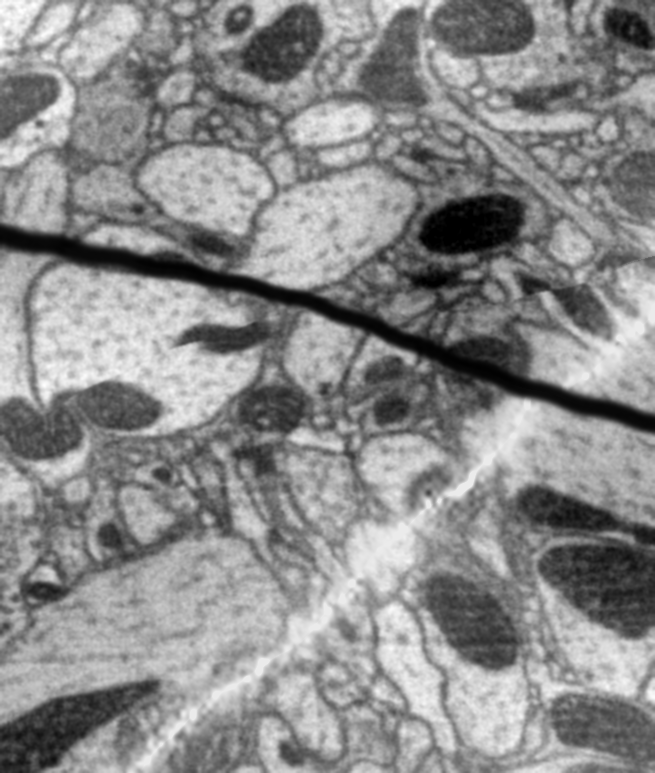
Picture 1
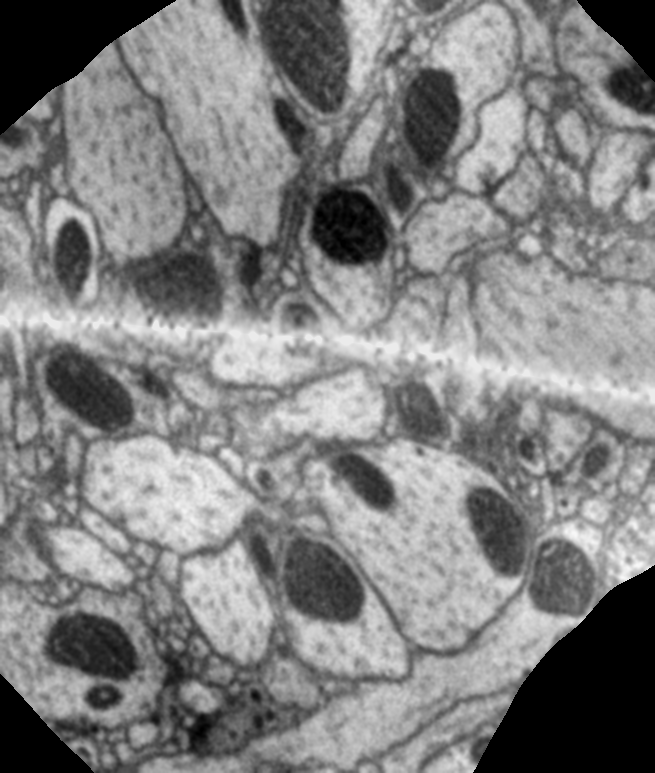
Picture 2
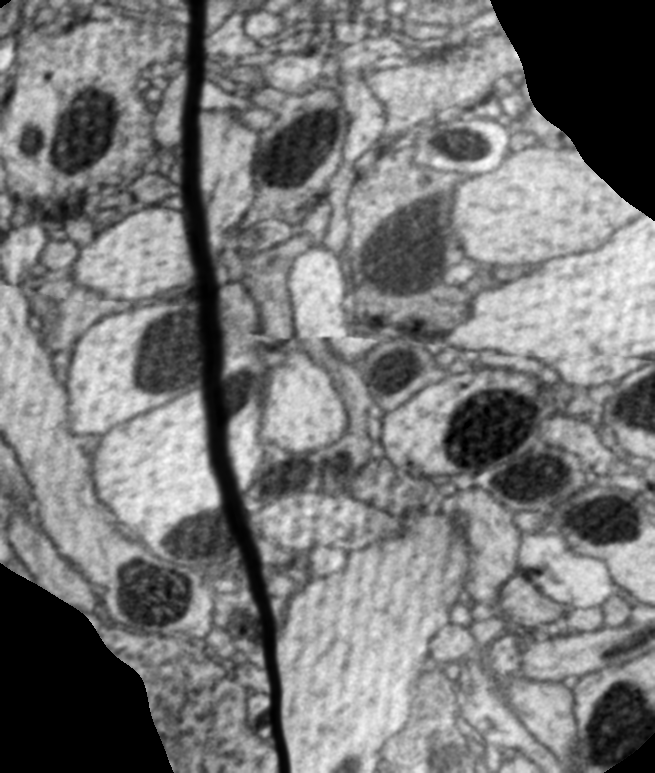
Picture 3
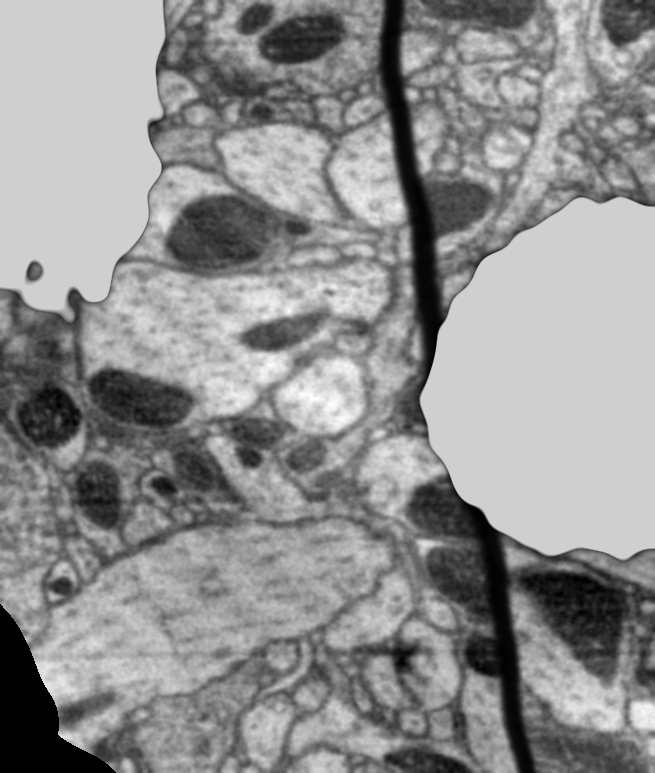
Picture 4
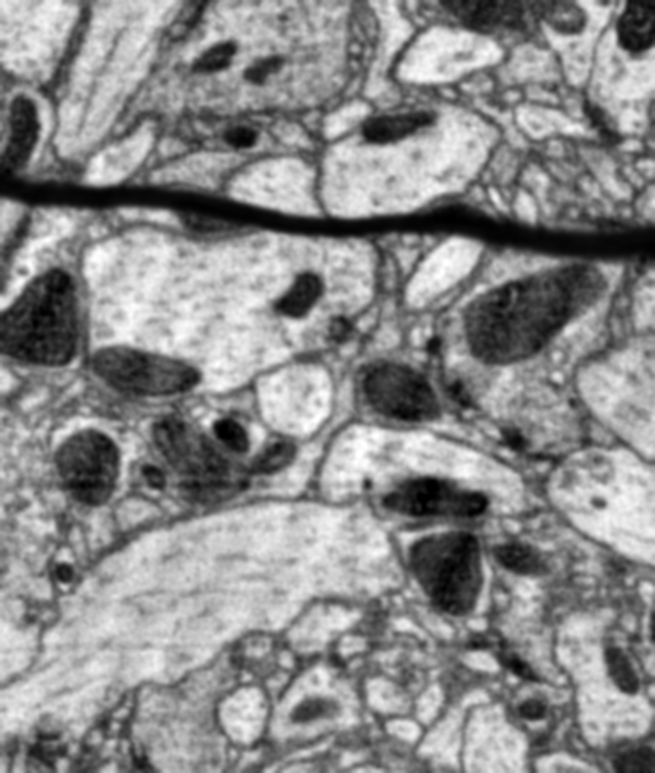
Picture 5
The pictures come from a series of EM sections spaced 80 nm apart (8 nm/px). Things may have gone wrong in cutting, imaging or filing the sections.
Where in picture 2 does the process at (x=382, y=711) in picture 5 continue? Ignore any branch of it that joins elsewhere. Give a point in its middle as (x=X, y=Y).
(x=519, y=196)

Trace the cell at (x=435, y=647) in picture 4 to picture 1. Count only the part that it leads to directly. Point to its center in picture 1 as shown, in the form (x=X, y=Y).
(x=400, y=649)

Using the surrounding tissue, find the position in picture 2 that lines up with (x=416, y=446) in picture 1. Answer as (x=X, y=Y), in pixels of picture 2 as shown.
(x=325, y=277)

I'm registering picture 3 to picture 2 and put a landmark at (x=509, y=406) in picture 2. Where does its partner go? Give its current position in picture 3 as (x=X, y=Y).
(x=289, y=563)

